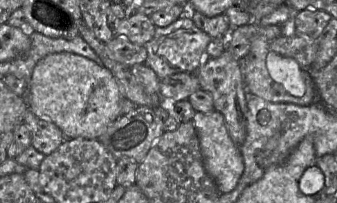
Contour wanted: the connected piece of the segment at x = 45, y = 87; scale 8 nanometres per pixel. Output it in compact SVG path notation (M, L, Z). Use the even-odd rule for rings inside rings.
M69 52L52 53L39 60L25 96L34 115L56 124L67 139L98 139L120 117L123 99L120 85L105 66Z

